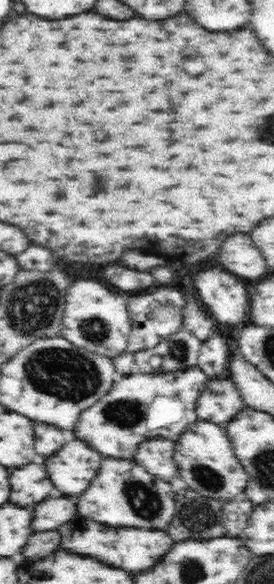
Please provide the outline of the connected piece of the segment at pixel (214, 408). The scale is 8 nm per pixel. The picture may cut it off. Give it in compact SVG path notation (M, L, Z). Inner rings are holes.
M211 378L197 400L195 411L201 420L226 425L245 407L245 400L233 380Z

